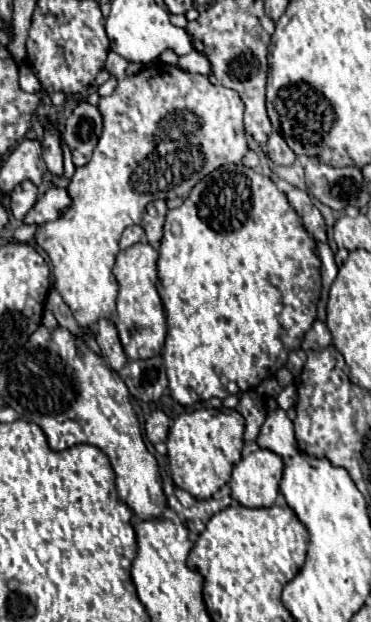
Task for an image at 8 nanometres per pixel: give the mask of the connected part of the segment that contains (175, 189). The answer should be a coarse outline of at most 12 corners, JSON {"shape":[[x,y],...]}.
{"shape":[[155,64],[43,224],[81,326],[115,310],[119,238],[249,150],[235,90]]}

